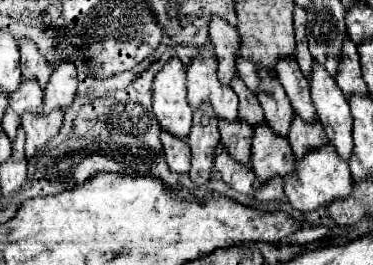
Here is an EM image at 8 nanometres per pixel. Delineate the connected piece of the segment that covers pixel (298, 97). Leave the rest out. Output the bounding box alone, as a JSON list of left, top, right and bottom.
[275,57,317,123]

